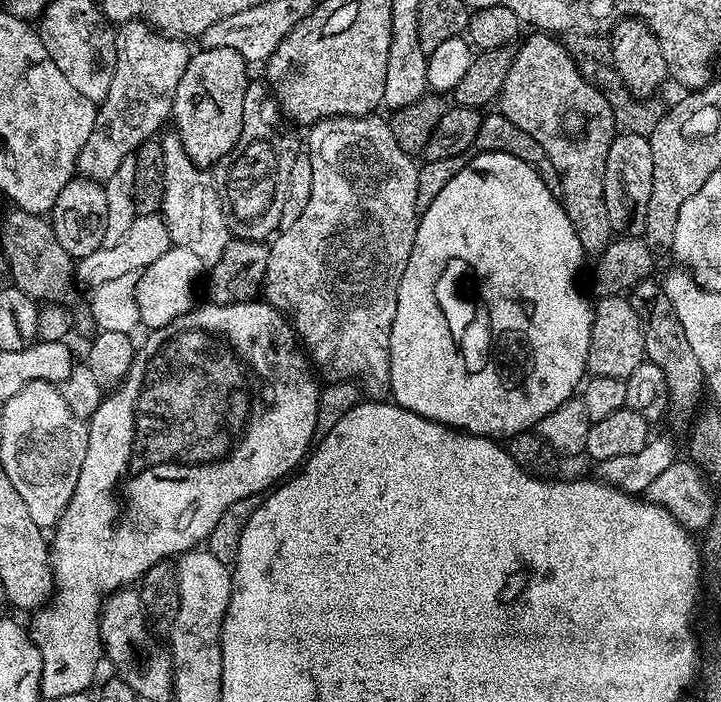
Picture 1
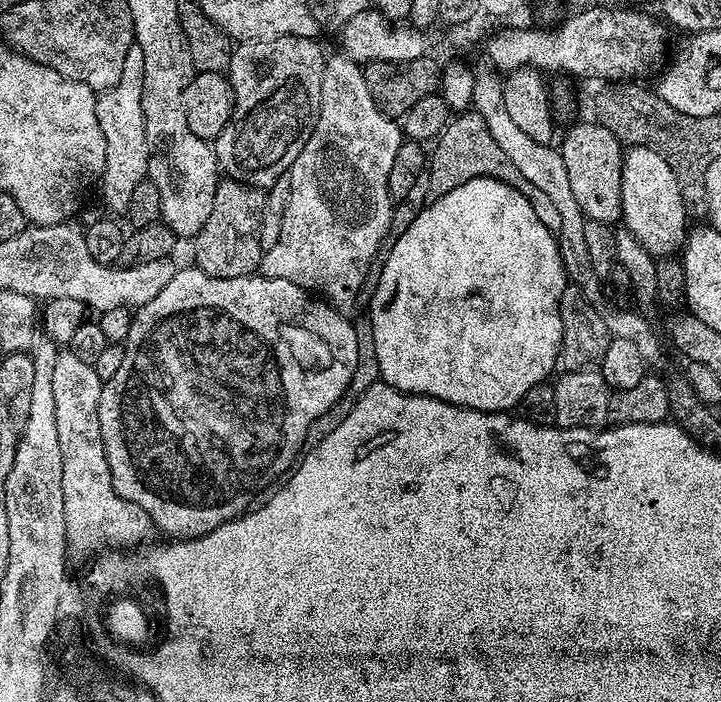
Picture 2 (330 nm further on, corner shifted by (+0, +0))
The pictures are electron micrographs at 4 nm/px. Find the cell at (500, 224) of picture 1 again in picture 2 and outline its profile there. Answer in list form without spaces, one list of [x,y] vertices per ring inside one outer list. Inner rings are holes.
[[[489,176],[470,178],[470,182],[462,182],[462,186],[454,186],[450,194],[435,197],[421,210],[418,218],[410,222],[410,230],[406,230],[402,238],[391,241],[387,252],[388,257],[385,258],[384,264],[379,265],[378,286],[370,301],[374,350],[378,354],[380,380],[383,383],[389,384],[400,392],[432,396],[448,404],[459,404],[462,408],[473,408],[483,412],[508,412],[521,403],[531,387],[545,383],[549,379],[548,375],[551,374],[552,367],[554,369],[557,367],[560,358],[562,318],[558,305],[566,287],[564,263],[560,257],[557,237],[549,228],[542,226],[542,222],[538,222],[538,214],[534,214],[534,206],[518,189]]]

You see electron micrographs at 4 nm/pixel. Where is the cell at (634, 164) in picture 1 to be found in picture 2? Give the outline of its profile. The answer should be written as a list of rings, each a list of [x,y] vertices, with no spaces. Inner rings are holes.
[[[576,124],[565,134],[564,141],[558,144],[558,151],[562,162],[566,162],[570,190],[585,217],[615,225],[622,217],[622,166],[625,149],[621,140],[601,124]]]

